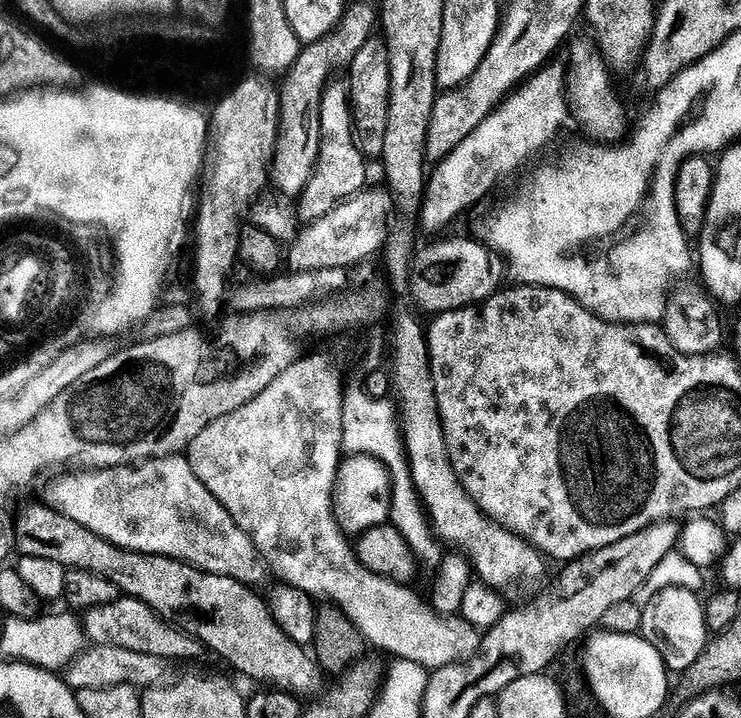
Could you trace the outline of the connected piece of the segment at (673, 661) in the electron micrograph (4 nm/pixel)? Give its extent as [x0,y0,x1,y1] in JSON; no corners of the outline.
[639,588,710,674]

